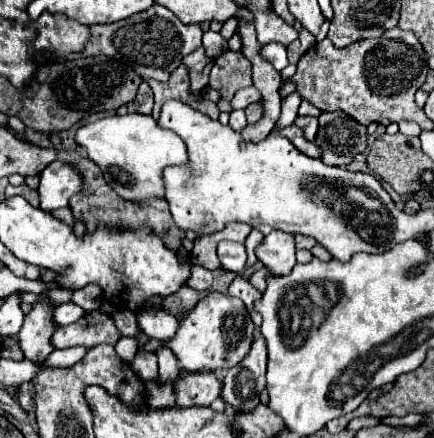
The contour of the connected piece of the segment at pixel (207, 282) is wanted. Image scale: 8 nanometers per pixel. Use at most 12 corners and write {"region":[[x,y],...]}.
{"region":[[191,266],[187,286],[205,292],[211,288],[213,272]]}

